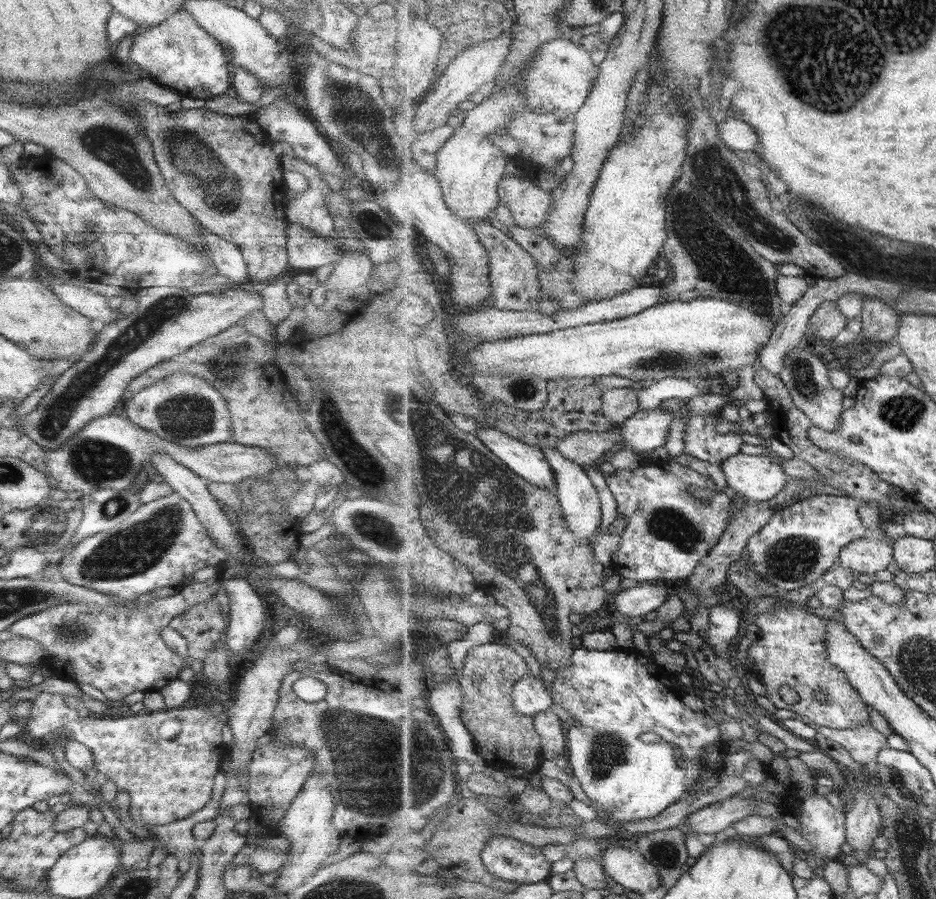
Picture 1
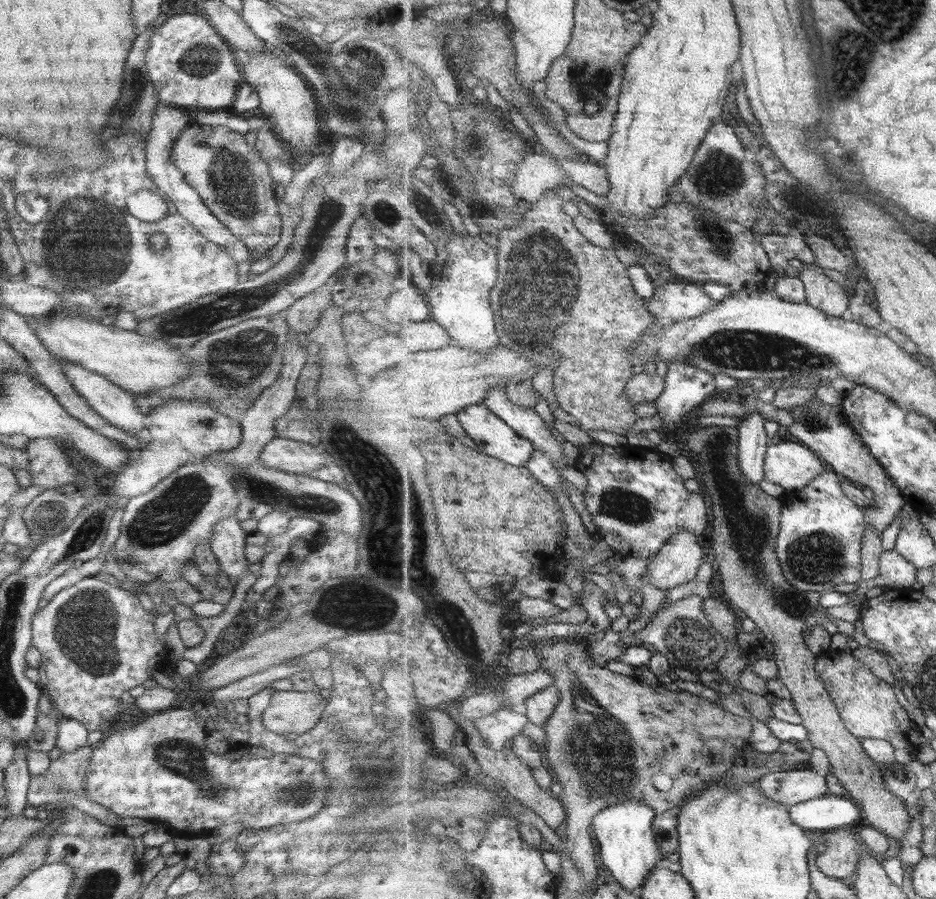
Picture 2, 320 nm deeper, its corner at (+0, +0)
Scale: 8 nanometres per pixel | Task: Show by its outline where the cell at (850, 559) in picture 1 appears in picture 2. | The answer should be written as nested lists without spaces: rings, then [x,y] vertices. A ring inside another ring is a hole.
[[[885,551],[881,554],[880,568],[882,576],[892,583],[911,589],[917,583],[917,567],[911,564],[897,551]]]

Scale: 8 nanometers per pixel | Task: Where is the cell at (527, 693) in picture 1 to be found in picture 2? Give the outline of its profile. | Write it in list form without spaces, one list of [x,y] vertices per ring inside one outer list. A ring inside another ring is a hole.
[[[504,707],[489,716],[475,720],[476,729],[493,750],[503,750],[511,738],[521,733],[527,722],[530,722],[530,718],[523,709]]]

